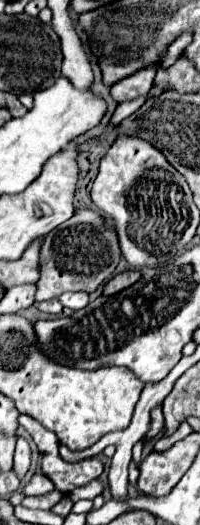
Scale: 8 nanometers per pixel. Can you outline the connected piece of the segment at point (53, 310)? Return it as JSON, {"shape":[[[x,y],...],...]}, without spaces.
{"shape":[[[56,298],[43,302],[35,302],[34,306],[43,312],[51,313],[52,315],[57,315],[63,311],[63,306]]]}

